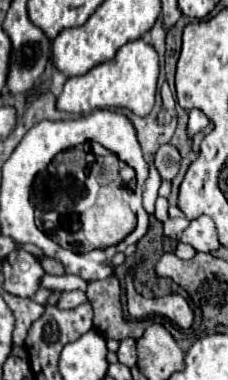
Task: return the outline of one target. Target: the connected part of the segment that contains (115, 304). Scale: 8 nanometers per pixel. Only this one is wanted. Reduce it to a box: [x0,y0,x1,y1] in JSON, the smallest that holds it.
[88,276,138,338]

